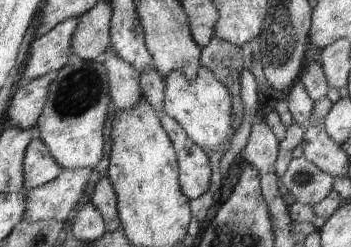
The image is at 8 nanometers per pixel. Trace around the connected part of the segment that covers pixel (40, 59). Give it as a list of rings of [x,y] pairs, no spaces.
[[[79,17],[69,18],[31,42],[25,70],[21,76],[36,80],[49,72],[65,68],[74,56],[71,44],[73,44],[73,32],[77,30],[77,24],[79,24]]]

